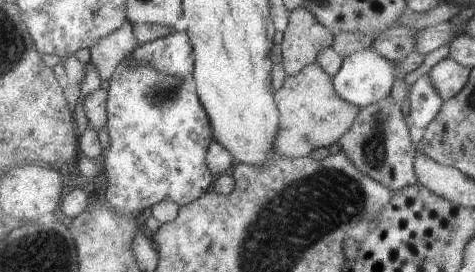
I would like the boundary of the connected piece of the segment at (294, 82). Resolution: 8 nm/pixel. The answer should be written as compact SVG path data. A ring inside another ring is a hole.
M318 62L307 65L298 75L287 76L282 89L275 91L275 98L280 105L281 122L272 149L286 158L303 158L320 147L338 144L360 113L358 105L348 103L338 95L332 75L328 75Z

